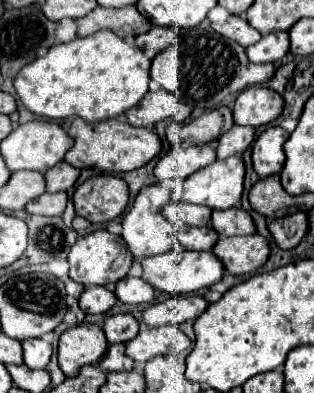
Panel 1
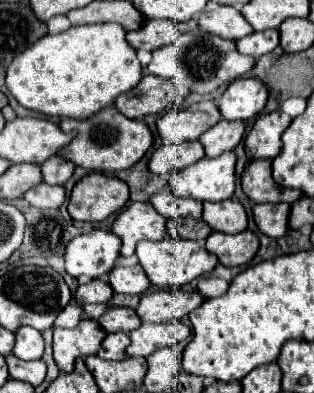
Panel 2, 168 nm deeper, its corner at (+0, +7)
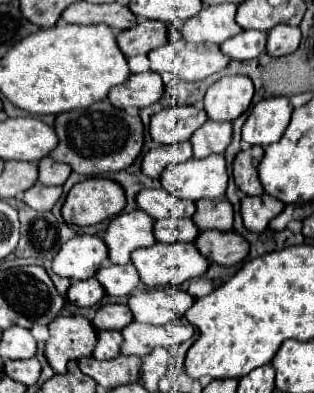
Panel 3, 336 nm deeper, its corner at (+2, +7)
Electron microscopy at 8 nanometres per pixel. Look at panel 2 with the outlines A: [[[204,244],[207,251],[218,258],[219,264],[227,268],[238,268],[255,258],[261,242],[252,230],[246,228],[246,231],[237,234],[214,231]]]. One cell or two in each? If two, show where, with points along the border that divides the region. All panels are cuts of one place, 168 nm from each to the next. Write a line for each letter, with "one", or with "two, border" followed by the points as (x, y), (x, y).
A: one

